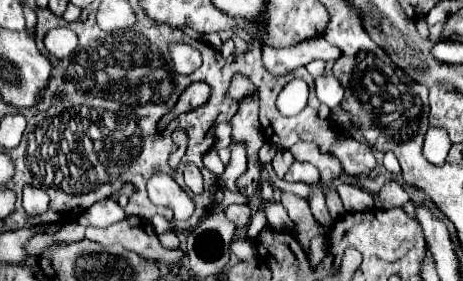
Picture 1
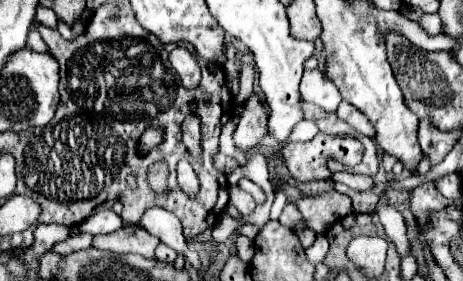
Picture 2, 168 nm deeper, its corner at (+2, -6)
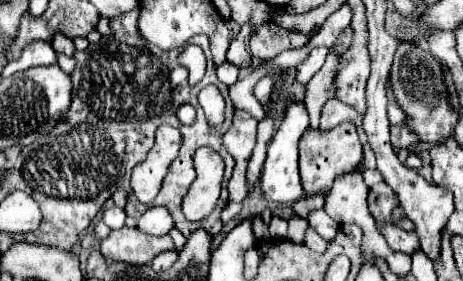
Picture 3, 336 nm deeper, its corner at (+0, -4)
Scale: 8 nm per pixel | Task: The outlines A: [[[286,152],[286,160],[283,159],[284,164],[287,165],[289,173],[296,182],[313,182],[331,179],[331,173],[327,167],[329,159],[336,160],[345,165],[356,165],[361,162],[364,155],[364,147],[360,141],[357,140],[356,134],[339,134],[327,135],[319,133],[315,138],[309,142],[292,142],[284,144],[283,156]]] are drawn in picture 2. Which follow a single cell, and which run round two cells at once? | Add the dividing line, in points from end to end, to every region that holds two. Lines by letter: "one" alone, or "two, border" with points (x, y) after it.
A: one

